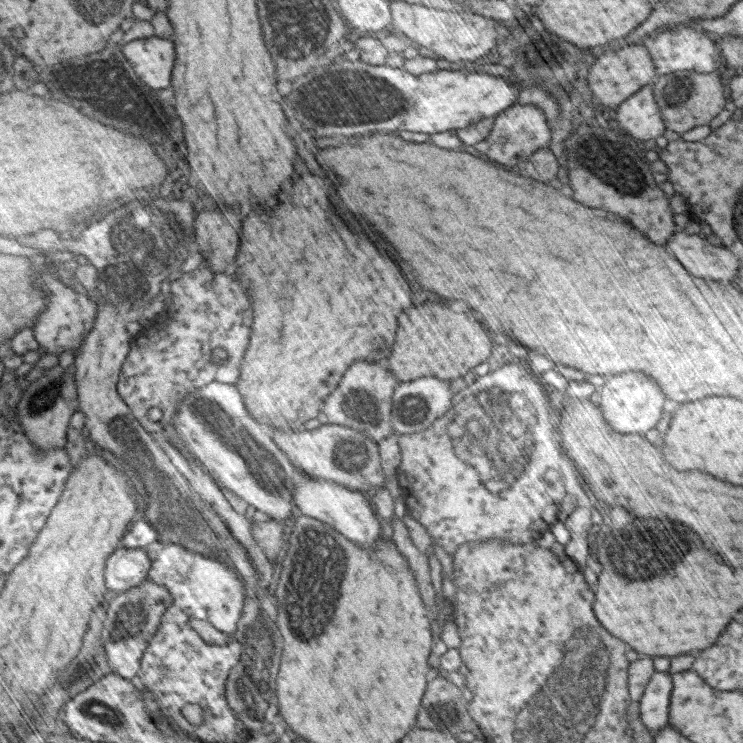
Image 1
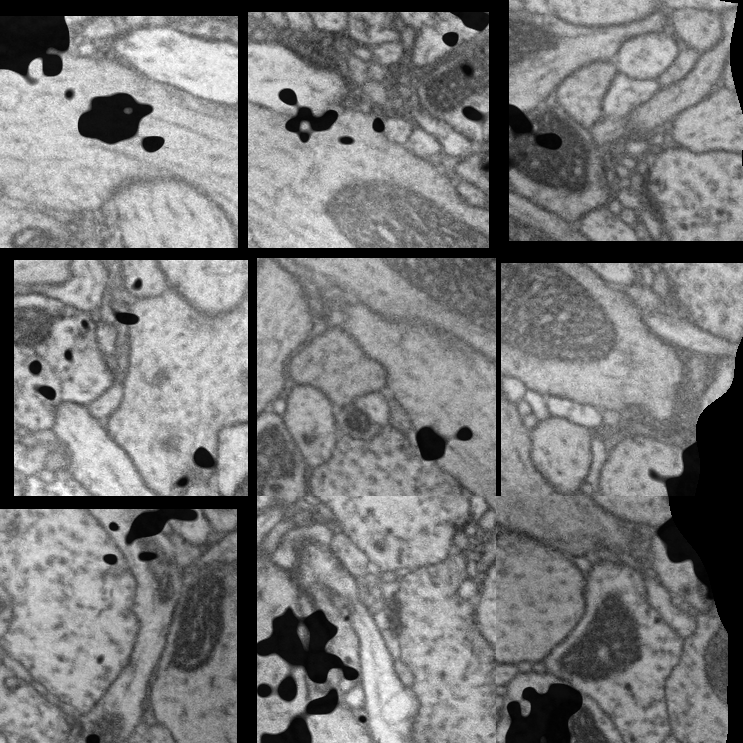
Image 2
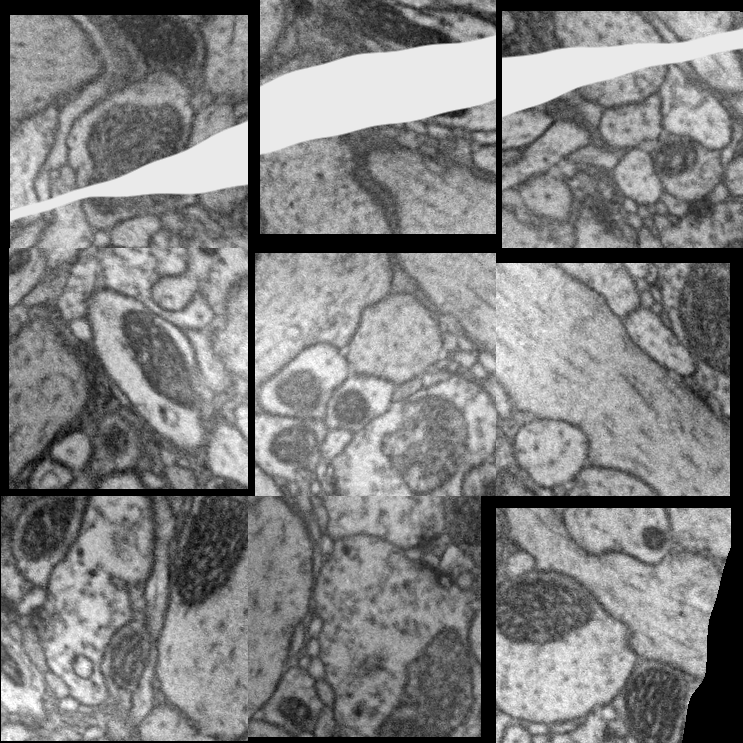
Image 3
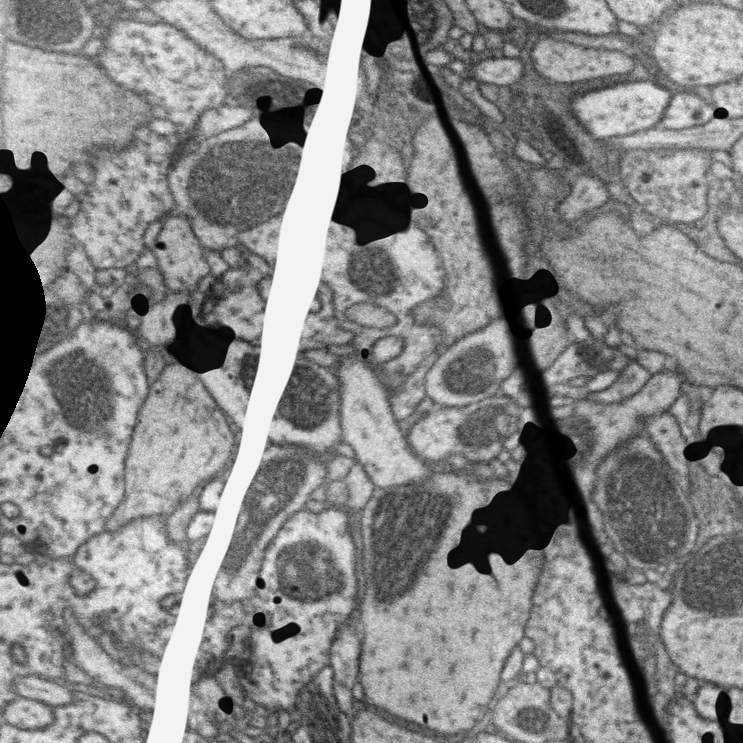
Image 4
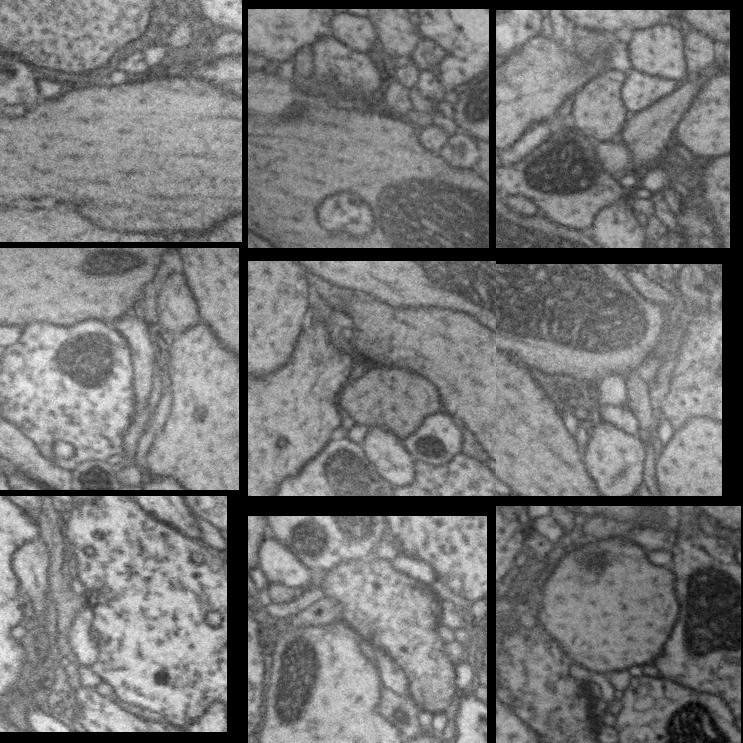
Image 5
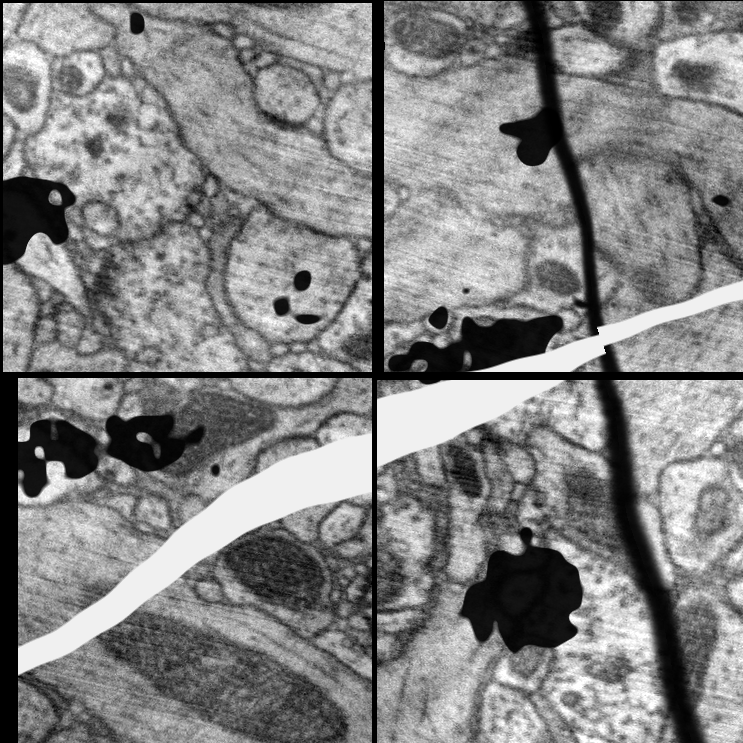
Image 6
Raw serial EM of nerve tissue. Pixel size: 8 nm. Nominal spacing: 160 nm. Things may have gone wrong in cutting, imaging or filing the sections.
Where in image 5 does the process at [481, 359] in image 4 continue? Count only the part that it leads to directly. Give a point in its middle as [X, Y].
[393, 460]

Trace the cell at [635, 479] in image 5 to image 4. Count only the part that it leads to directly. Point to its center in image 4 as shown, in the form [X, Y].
[731, 419]

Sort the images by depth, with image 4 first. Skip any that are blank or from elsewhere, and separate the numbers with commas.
4, 3, 1, 6, 2, 5

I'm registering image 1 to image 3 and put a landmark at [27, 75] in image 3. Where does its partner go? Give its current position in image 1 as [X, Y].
[29, 182]

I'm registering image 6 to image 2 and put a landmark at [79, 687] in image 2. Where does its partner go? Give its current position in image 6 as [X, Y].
[619, 742]

